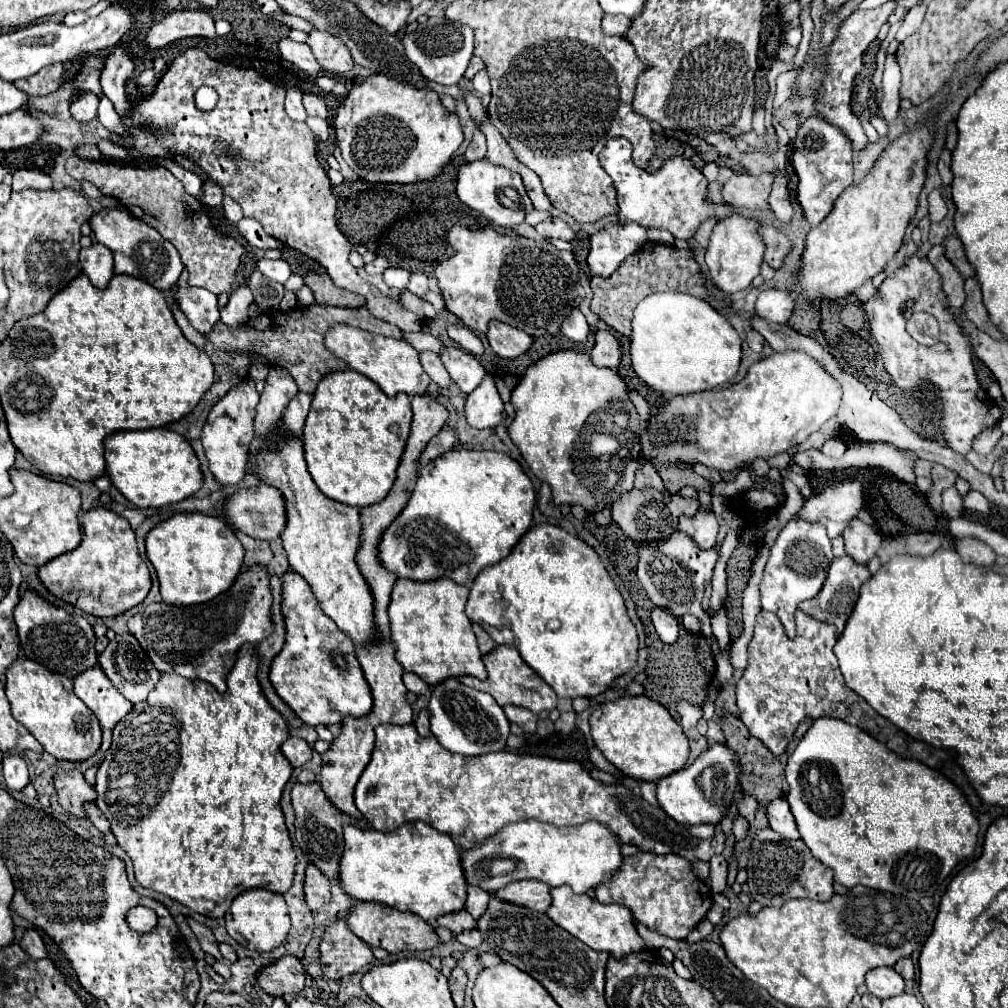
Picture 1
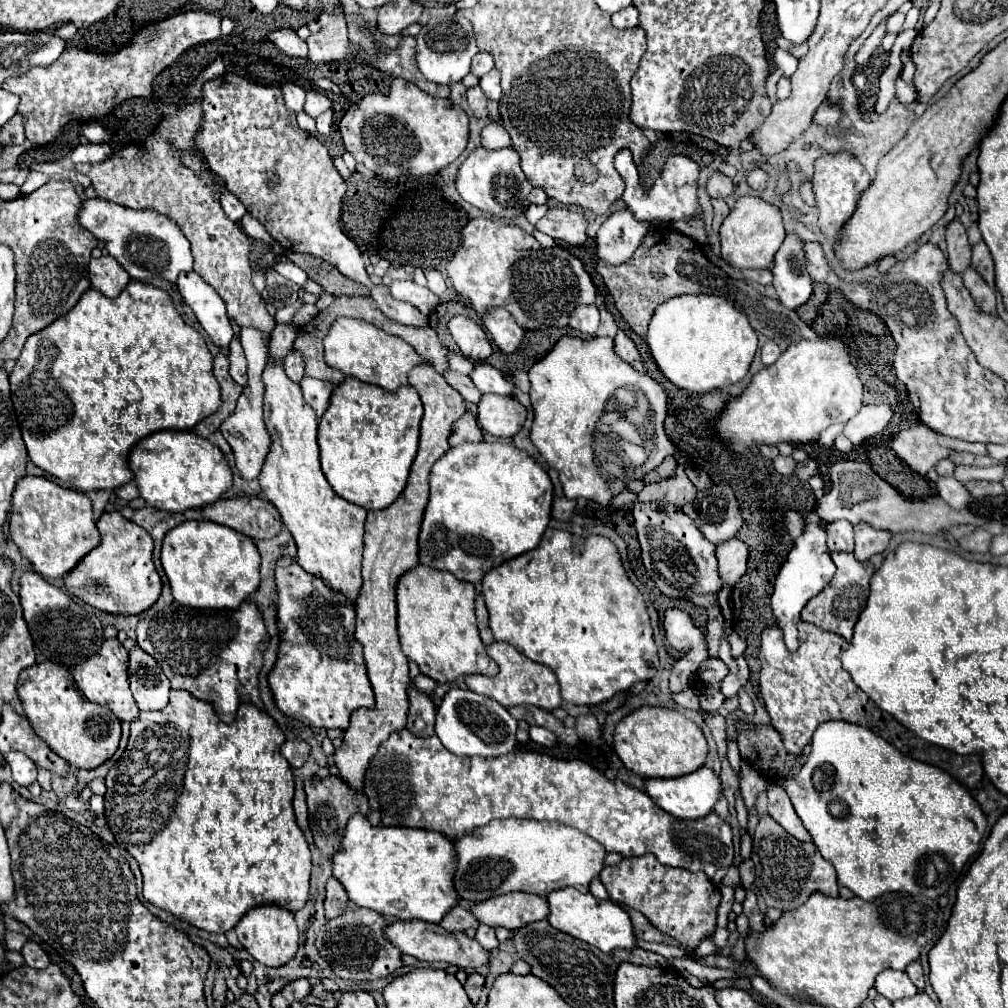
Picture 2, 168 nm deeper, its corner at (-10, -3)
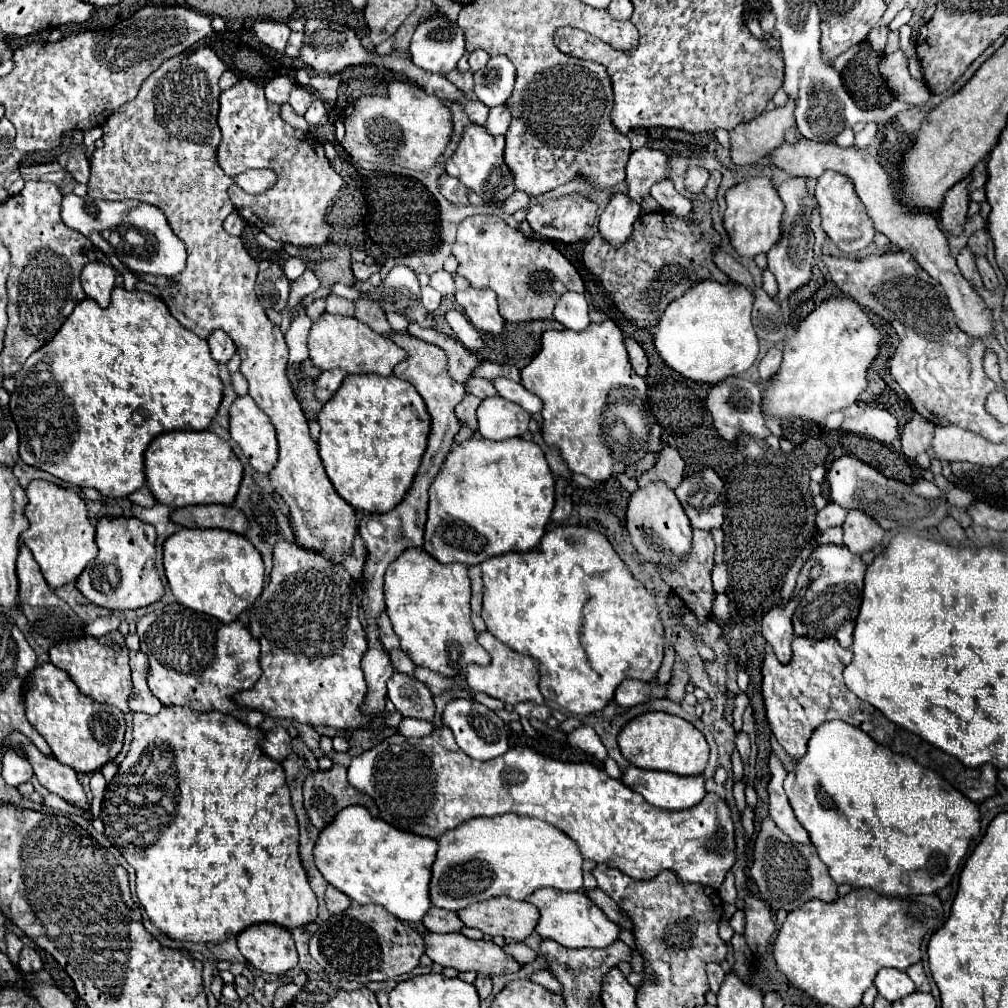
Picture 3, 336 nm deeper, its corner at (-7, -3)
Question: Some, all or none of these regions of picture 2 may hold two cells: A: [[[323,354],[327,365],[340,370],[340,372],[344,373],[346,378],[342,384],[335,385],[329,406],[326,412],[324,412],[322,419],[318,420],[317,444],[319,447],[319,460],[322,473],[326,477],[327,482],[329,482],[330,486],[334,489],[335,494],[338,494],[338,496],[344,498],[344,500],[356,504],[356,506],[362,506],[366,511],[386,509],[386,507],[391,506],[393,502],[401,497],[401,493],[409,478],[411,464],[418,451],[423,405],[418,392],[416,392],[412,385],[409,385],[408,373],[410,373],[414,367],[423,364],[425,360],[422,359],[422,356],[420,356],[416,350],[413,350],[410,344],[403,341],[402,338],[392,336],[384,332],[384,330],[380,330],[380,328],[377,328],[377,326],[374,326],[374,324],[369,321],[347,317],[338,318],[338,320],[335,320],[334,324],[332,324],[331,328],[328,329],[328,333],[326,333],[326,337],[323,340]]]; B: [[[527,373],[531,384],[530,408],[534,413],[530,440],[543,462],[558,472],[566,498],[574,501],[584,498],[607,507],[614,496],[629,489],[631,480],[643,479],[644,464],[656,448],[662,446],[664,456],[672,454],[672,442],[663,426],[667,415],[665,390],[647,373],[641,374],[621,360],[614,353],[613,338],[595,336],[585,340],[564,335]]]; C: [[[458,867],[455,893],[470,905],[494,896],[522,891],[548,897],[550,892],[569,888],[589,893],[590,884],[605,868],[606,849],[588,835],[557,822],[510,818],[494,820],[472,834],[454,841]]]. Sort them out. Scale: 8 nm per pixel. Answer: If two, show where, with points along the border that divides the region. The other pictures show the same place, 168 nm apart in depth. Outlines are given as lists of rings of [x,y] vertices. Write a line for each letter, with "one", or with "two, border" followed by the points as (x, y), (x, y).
A: two, border (346, 377), (353, 375), (390, 391), (408, 385)
B: one
C: one

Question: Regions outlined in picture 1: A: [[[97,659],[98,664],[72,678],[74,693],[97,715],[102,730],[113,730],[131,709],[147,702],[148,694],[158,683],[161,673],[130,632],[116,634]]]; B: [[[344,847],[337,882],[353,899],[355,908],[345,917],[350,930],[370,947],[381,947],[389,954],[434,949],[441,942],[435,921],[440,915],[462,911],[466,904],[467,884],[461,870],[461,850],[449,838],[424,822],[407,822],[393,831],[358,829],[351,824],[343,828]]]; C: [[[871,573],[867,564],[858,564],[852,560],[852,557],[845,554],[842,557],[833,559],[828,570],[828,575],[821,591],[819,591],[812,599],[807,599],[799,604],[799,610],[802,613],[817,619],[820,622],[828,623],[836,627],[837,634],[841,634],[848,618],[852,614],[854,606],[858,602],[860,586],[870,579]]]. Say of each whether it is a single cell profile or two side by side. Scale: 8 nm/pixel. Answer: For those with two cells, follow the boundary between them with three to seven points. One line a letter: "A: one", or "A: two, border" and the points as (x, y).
A: two, border (98, 663), (98, 666), (109, 680), (135, 705)
B: two, border (354, 902), (371, 901), (383, 903), (387, 906), (412, 912), (434, 925)
C: one

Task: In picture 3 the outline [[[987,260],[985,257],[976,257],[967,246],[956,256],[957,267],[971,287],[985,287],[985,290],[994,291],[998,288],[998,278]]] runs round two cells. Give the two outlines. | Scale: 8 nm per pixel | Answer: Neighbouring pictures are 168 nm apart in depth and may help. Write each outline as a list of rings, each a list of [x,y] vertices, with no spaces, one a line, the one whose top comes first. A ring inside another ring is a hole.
[[[965,246],[960,250],[956,256],[956,264],[971,287],[982,287],[982,280],[976,266],[976,254],[969,247]]]
[[[976,257],[976,266],[982,280],[982,287],[985,287],[985,290],[994,291],[998,288],[998,278],[987,260],[985,257]]]

